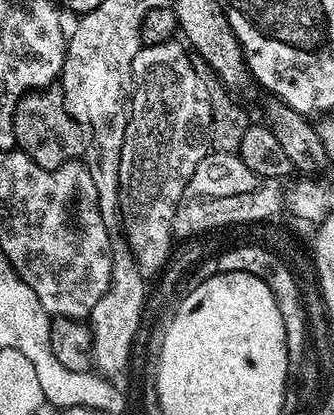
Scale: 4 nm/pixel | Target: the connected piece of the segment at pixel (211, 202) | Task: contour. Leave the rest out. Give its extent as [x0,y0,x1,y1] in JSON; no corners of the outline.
[174,150,284,240]

